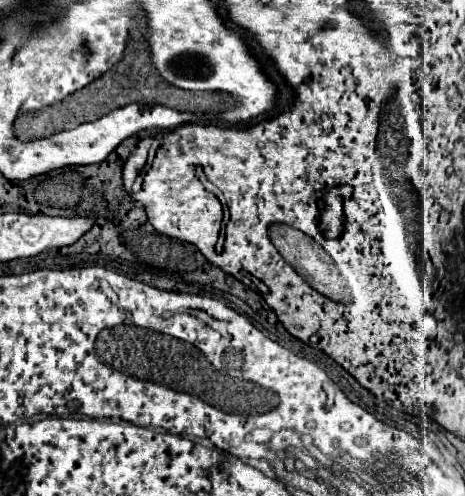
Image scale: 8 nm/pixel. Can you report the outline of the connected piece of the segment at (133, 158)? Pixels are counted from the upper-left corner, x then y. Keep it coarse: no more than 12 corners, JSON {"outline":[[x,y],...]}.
{"outline":[[140,139],[122,167],[124,187],[144,169],[152,139]]}

